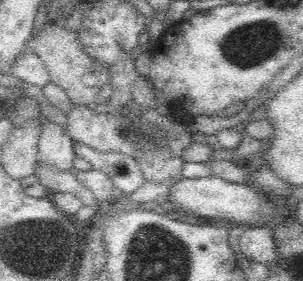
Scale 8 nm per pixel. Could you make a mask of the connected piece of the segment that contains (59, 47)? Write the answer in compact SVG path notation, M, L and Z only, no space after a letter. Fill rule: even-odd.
M48 22L38 34L33 35L30 41L26 42L25 50L40 56L49 73L49 81L62 87L73 105L98 108L96 99L102 85L109 83L109 71L106 65L100 64L84 52L78 32L66 29L61 23Z

